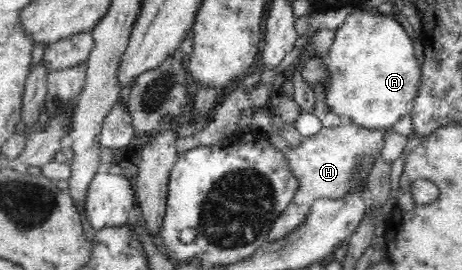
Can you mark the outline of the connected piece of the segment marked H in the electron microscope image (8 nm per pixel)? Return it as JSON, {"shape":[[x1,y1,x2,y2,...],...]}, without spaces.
{"shape":[[350,123,348,126,341,125,338,128,323,128,315,136,304,138,298,145,287,146,280,150,288,163,290,173,298,178,298,191,289,206,286,206,274,220,266,240,276,242,278,238,286,238,298,230,298,227,306,222,314,201,321,198,343,198,358,182,367,184,369,170,366,169,364,174,354,174,354,162,357,162,358,158,363,158,370,160,367,164,370,166,372,161,379,158,380,150,384,146,384,134,384,129,367,130,366,127]]}

